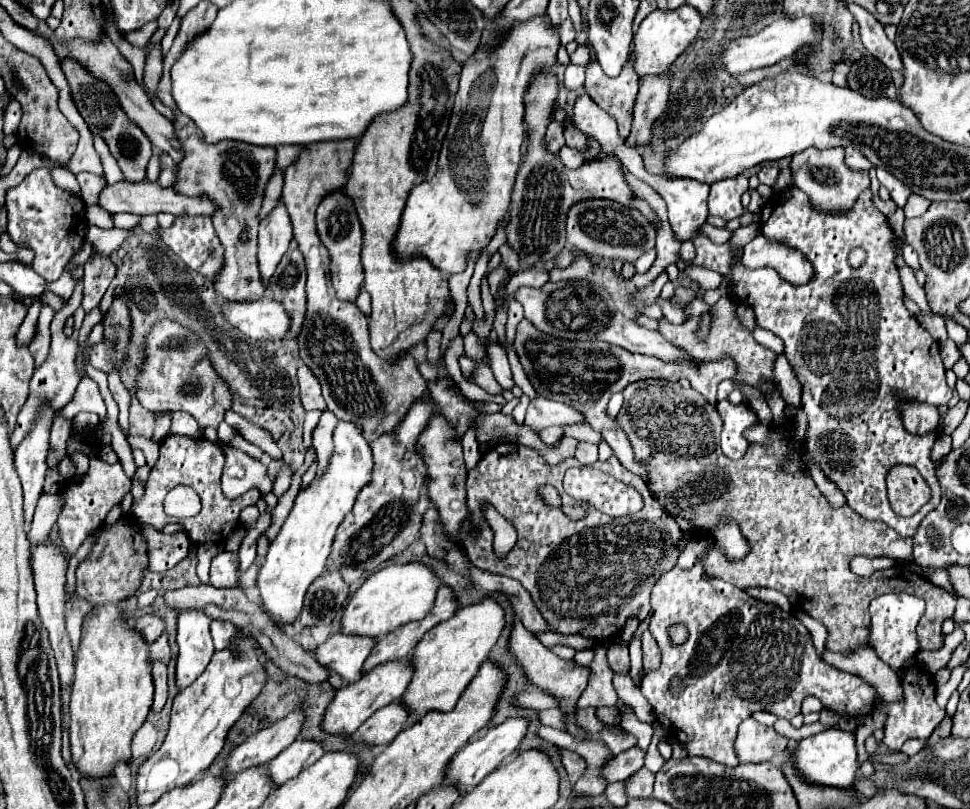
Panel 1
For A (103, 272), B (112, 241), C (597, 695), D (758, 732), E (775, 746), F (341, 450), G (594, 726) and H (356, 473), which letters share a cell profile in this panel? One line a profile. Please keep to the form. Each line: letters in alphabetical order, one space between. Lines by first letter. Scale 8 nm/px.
A
B
C
D E
F H
G

